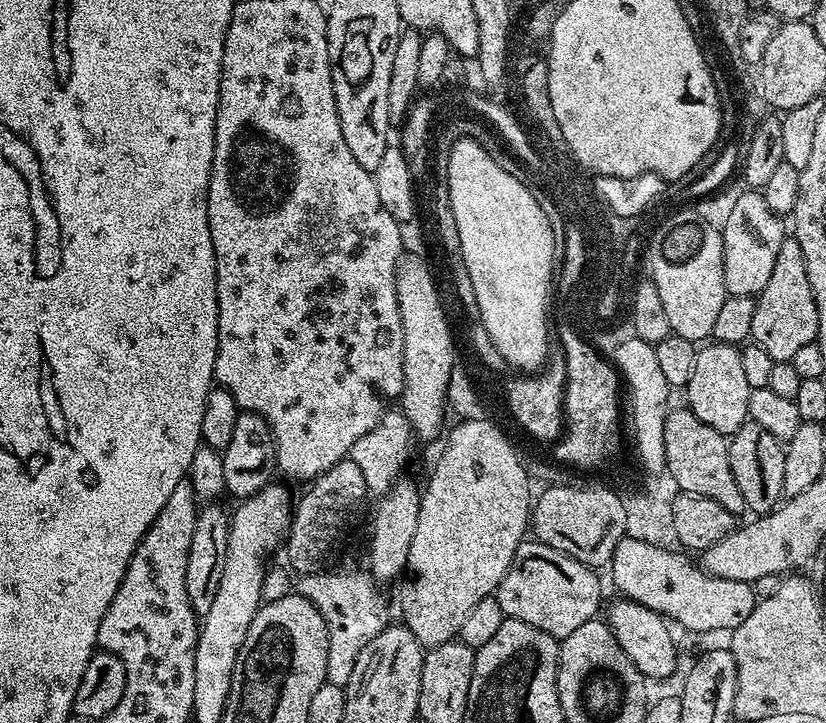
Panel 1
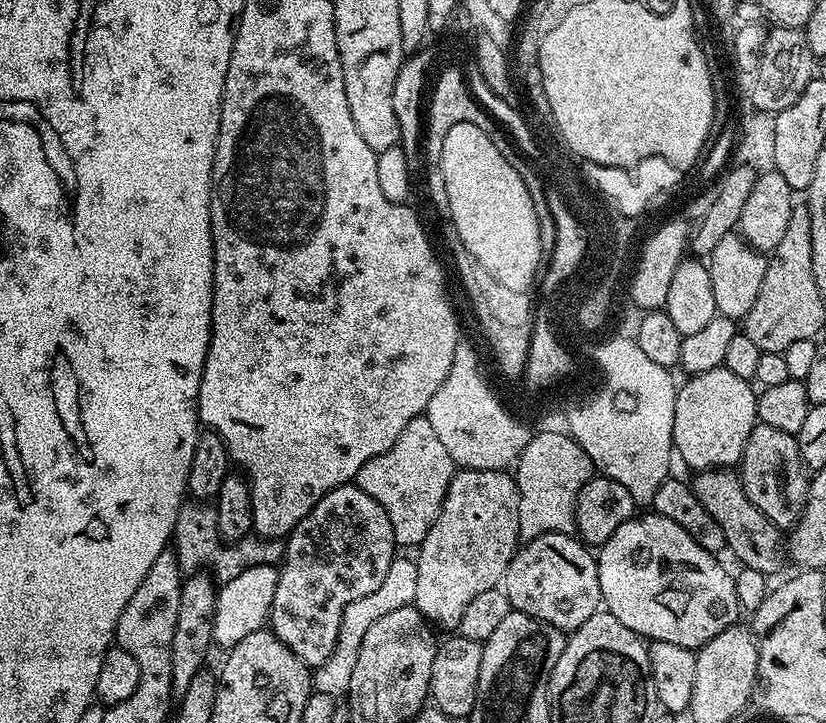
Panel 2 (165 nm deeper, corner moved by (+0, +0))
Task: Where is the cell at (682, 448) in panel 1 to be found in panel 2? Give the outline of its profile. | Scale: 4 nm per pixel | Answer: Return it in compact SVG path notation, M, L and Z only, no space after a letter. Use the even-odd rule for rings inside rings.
M700 470L695 473L695 476L696 480L691 481L694 494L698 498L698 502L702 502L702 506L706 506L706 510L713 516L714 522L718 522L718 526L722 526L727 551L729 553L732 551L741 560L739 563L743 567L758 570L763 576L769 578L775 577L775 572L783 570L784 560L786 564L786 544L782 539L781 529L768 521L766 514L762 514L762 510L758 510L758 506L754 506L754 502L750 502L750 498L746 498L746 490L742 486L739 475L732 470Z

